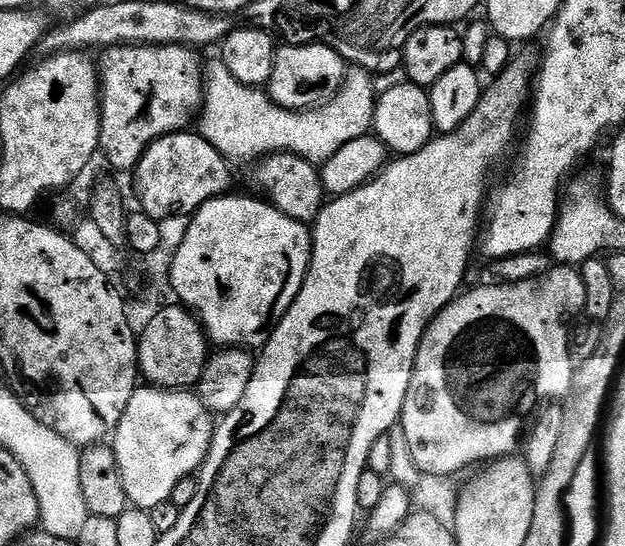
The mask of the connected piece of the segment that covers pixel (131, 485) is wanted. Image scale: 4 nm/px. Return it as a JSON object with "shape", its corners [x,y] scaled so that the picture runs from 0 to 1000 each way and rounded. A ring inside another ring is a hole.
{"shape":[[[240,703],[218,711],[181,797],[181,822],[187,850],[194,857],[194,879],[200,886],[203,918],[226,934],[246,934],[261,919],[274,918],[277,894],[290,879],[307,874],[323,855],[338,821],[338,802],[344,797],[346,775],[338,753],[328,747],[317,720],[299,714],[264,714]]]}

